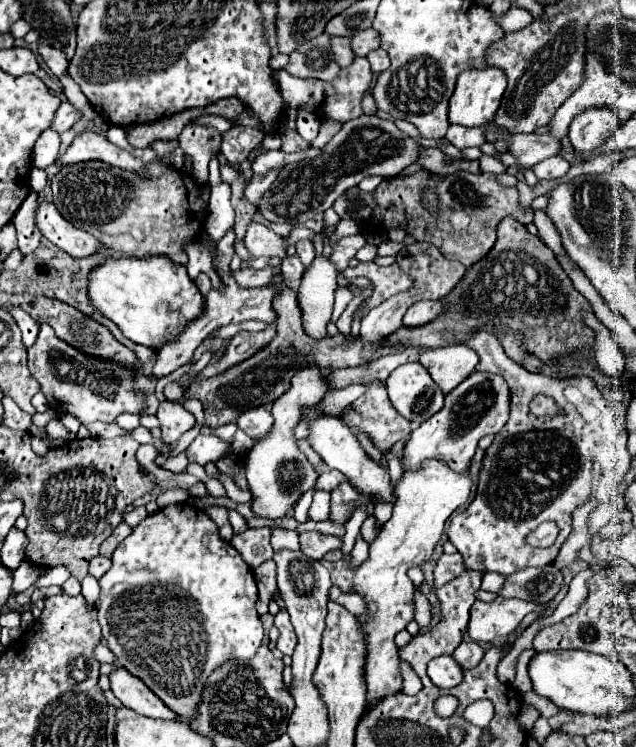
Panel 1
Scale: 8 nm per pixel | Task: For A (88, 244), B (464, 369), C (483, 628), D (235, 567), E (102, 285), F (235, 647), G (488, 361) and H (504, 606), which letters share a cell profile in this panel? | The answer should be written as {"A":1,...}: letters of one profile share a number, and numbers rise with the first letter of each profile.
{"A":1,"B":2,"C":3,"D":4,"E":5,"F":4,"G":6,"H":3}

